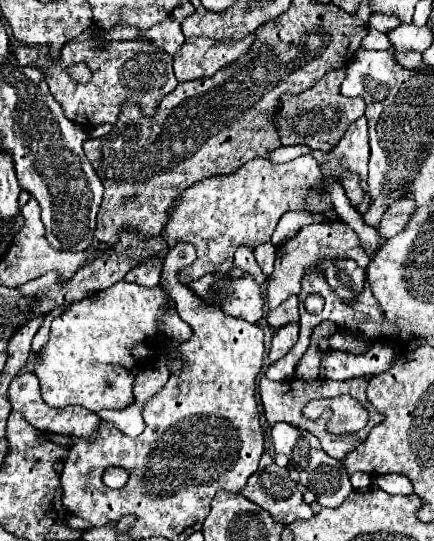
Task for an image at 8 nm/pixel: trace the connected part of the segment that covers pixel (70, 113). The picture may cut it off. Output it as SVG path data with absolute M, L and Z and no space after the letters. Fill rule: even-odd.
M86 37L68 41L62 47L62 61L46 69L46 83L70 121L82 125L86 119L88 125L96 127L102 123L114 125L122 105L130 99L140 107L144 117L154 117L158 109L156 105L160 105L164 95L178 85L178 79L172 71L172 55L148 45L146 41L106 41L96 47L96 37ZM80 61L88 61L88 67L92 69L92 81L86 85L72 81L66 73L68 65Z

